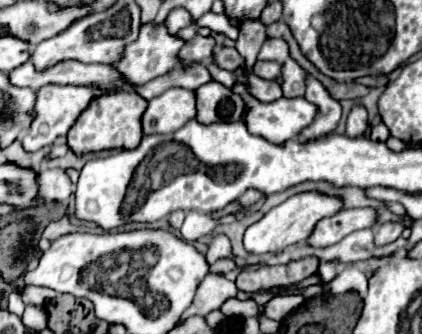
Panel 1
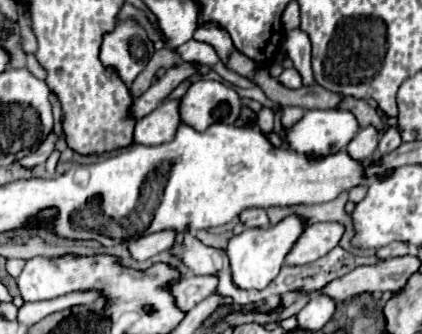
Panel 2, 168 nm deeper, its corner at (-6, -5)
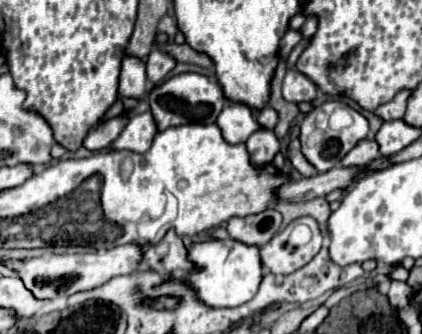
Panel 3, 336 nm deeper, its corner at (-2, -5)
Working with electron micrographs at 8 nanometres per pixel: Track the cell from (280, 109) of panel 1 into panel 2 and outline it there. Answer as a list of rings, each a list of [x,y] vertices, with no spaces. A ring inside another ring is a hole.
[[[312,109],[306,111],[304,117],[294,127],[286,129],[286,133],[288,133],[288,143],[296,153],[322,159],[344,151],[346,145],[352,141],[352,137],[358,133],[358,129],[360,127],[356,117],[346,109]]]

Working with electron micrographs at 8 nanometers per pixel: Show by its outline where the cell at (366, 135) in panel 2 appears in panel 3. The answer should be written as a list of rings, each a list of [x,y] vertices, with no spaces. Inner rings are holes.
[[[362,139],[358,141],[358,145],[346,153],[346,157],[342,159],[342,165],[344,167],[350,167],[350,165],[356,165],[356,167],[362,167],[366,163],[370,163],[372,159],[376,159],[380,153],[378,153],[378,143],[374,139]]]

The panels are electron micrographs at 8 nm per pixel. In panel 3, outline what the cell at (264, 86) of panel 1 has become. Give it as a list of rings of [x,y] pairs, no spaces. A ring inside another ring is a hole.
[[[262,127],[248,137],[246,147],[248,147],[248,153],[250,153],[254,165],[264,165],[274,159],[274,155],[280,149],[280,143],[278,143],[278,137],[274,135],[272,129]]]

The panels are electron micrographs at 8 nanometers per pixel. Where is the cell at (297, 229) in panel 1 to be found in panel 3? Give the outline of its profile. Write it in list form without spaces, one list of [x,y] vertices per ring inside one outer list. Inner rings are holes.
[[[232,237],[220,241],[210,239],[202,243],[194,243],[190,249],[190,259],[198,267],[192,271],[186,279],[188,283],[198,291],[198,297],[206,301],[210,307],[236,307],[246,301],[250,301],[256,291],[260,289],[260,283],[264,279],[264,265],[260,257],[260,247],[246,245],[242,241],[236,241]]]

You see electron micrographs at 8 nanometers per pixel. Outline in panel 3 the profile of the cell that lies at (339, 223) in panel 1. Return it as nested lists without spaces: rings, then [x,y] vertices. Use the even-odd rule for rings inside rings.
[[[300,217],[298,221],[306,223],[306,225],[310,227],[310,231],[312,231],[312,239],[310,239],[306,245],[300,245],[300,247],[290,245],[288,237],[290,237],[292,229],[284,229],[282,233],[274,235],[274,237],[260,249],[264,267],[268,267],[268,269],[270,269],[272,273],[276,273],[276,275],[290,275],[290,273],[294,273],[296,269],[304,267],[304,265],[320,251],[320,247],[322,247],[324,237],[322,237],[320,229],[318,229],[316,219],[312,219],[312,217]]]

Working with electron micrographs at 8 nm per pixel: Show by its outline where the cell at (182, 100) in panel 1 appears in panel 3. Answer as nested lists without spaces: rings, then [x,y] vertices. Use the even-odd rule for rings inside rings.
[[[150,111],[134,115],[126,129],[122,129],[122,133],[118,135],[118,139],[112,143],[112,149],[128,149],[128,151],[136,151],[136,153],[146,153],[152,145],[154,135],[158,133],[154,115]]]

